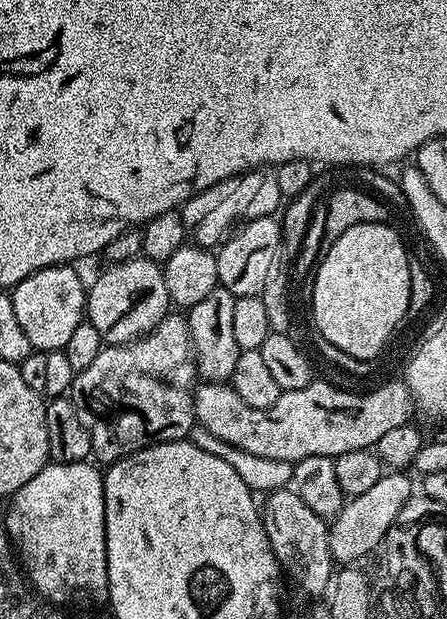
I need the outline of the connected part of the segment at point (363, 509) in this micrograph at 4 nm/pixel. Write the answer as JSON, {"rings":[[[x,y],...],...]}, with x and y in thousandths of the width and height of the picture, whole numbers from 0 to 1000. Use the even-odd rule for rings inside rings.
{"rings":[[[902,759],[868,761],[817,798],[787,801],[770,813],[767,822],[754,829],[736,847],[736,889],[745,895],[752,913],[794,914],[812,905],[857,871],[866,858],[884,853],[888,830],[897,830],[897,817],[924,800],[919,775]]]}

